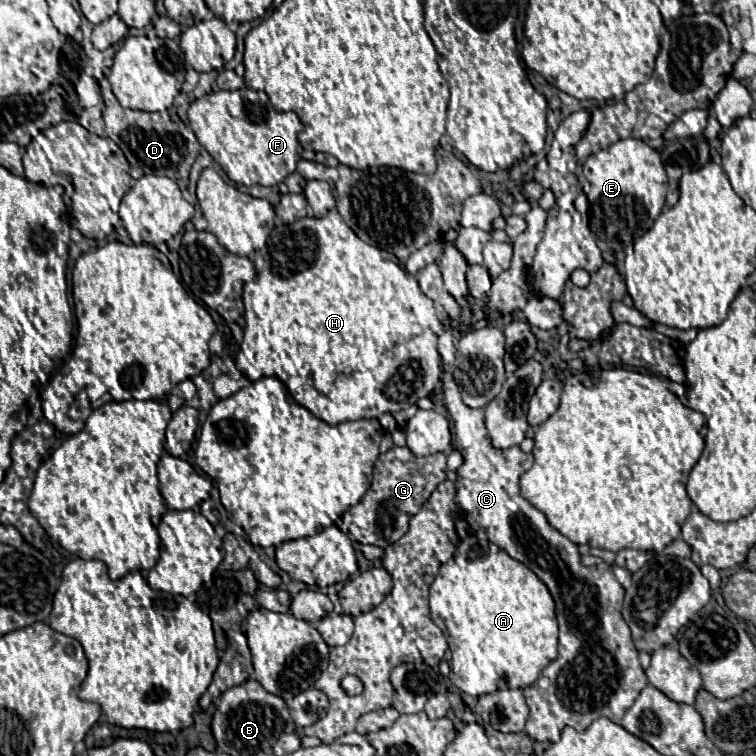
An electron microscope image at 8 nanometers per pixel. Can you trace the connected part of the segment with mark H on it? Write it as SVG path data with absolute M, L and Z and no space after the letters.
M336 209L320 219L304 217L294 221L292 225L278 225L272 231L266 247L254 253L254 267L256 267L256 279L244 287L246 327L244 327L244 341L235 359L237 368L250 383L262 377L278 377L288 387L290 395L296 399L298 405L306 407L312 415L320 417L322 421L330 425L338 425L338 423L354 421L354 419L380 417L382 413L394 413L394 411L406 409L414 405L420 397L428 397L432 389L438 385L442 369L440 369L440 355L436 351L436 339L438 339L438 333L440 333L438 327L442 327L442 321L436 317L434 303L424 293L420 293L418 281L406 273L406 269L398 263L398 259L392 253L386 253L358 239L356 233L344 223L344 219L340 217Z

